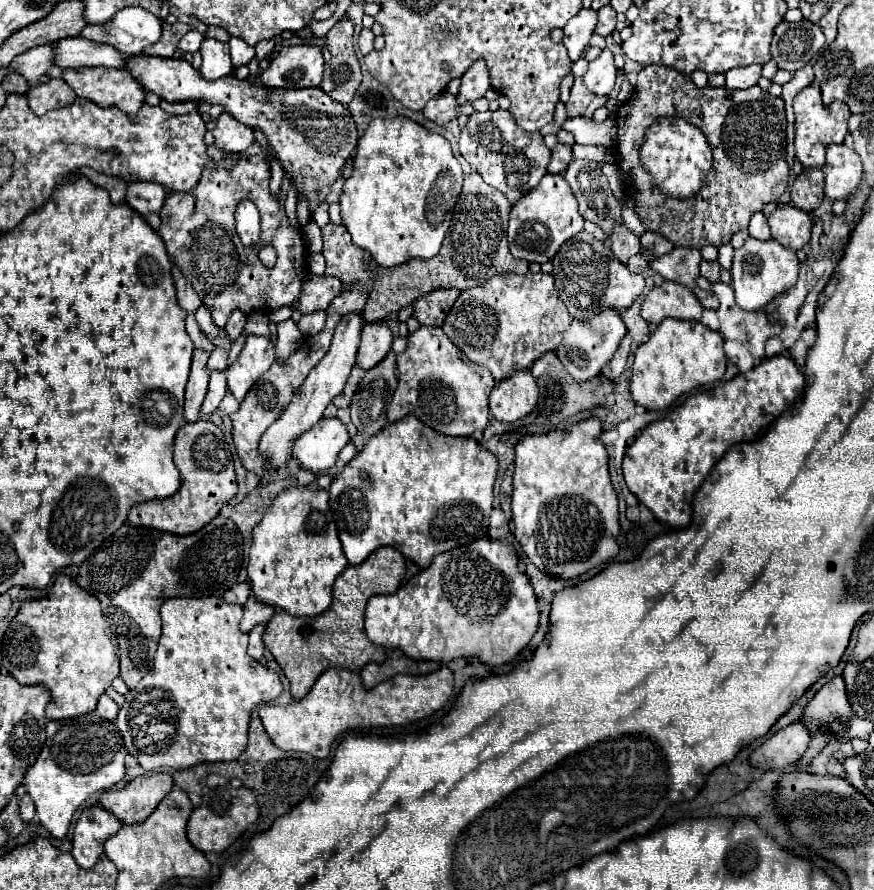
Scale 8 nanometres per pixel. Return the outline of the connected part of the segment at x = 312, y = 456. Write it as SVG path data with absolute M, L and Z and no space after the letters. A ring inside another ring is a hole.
M321 418L295 440L293 456L305 470L319 474L333 468L339 452L349 442L347 426L339 418Z

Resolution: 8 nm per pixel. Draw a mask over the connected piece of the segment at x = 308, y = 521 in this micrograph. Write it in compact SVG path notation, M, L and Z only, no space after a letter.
M287 486L265 512L263 520L253 530L249 552L249 580L253 596L259 602L279 606L293 616L317 616L331 606L331 590L335 578L347 568L347 560L339 542L333 514L329 512L329 492L313 486Z

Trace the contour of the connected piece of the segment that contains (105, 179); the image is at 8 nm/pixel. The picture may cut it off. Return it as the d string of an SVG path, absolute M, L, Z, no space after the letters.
M81 168L77 172L77 178L81 178L81 176L85 176L91 184L107 190L109 196L111 196L111 200L113 200L113 204L125 202L125 190L127 190L127 182L125 180L115 178L115 176L105 176L101 172L93 172L91 168Z

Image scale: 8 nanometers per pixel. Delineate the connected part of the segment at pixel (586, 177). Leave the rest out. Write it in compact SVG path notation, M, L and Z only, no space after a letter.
M573 160L565 170L565 180L579 202L579 214L611 236L615 222L621 220L621 202L613 196L601 164L593 160Z

